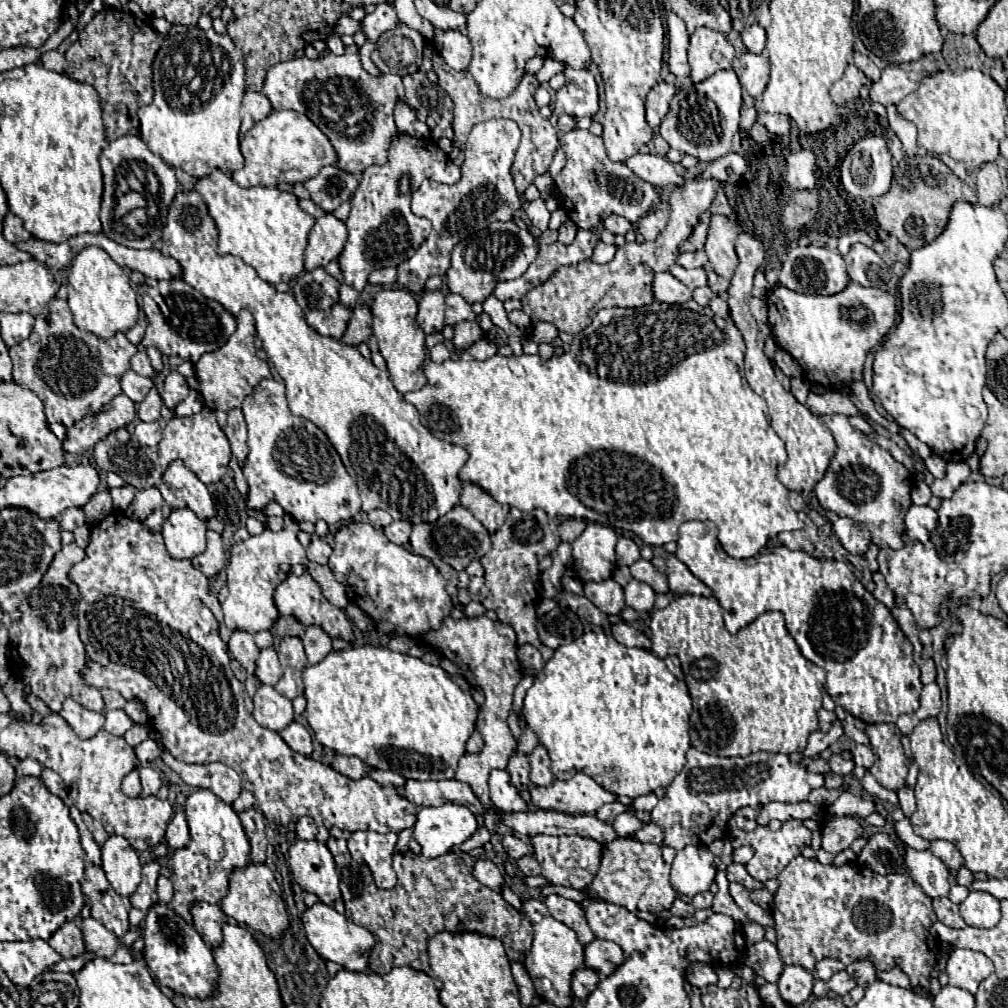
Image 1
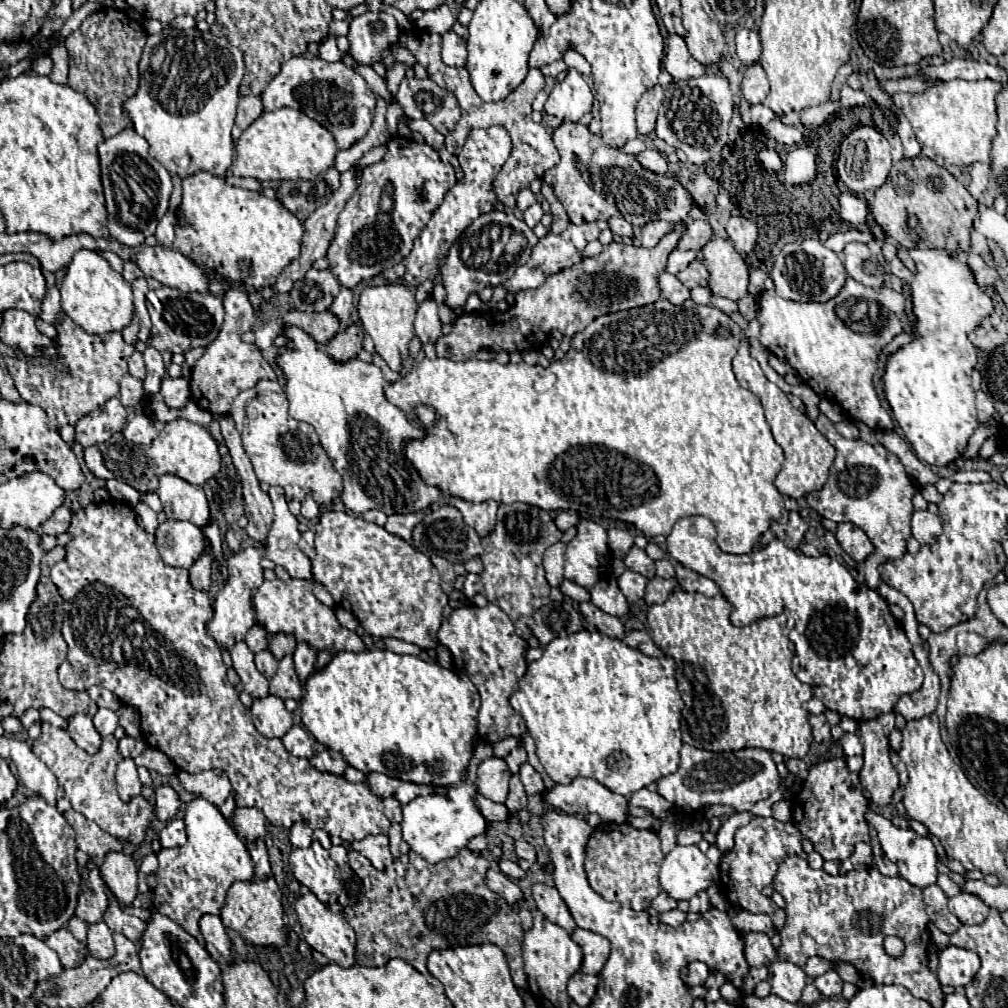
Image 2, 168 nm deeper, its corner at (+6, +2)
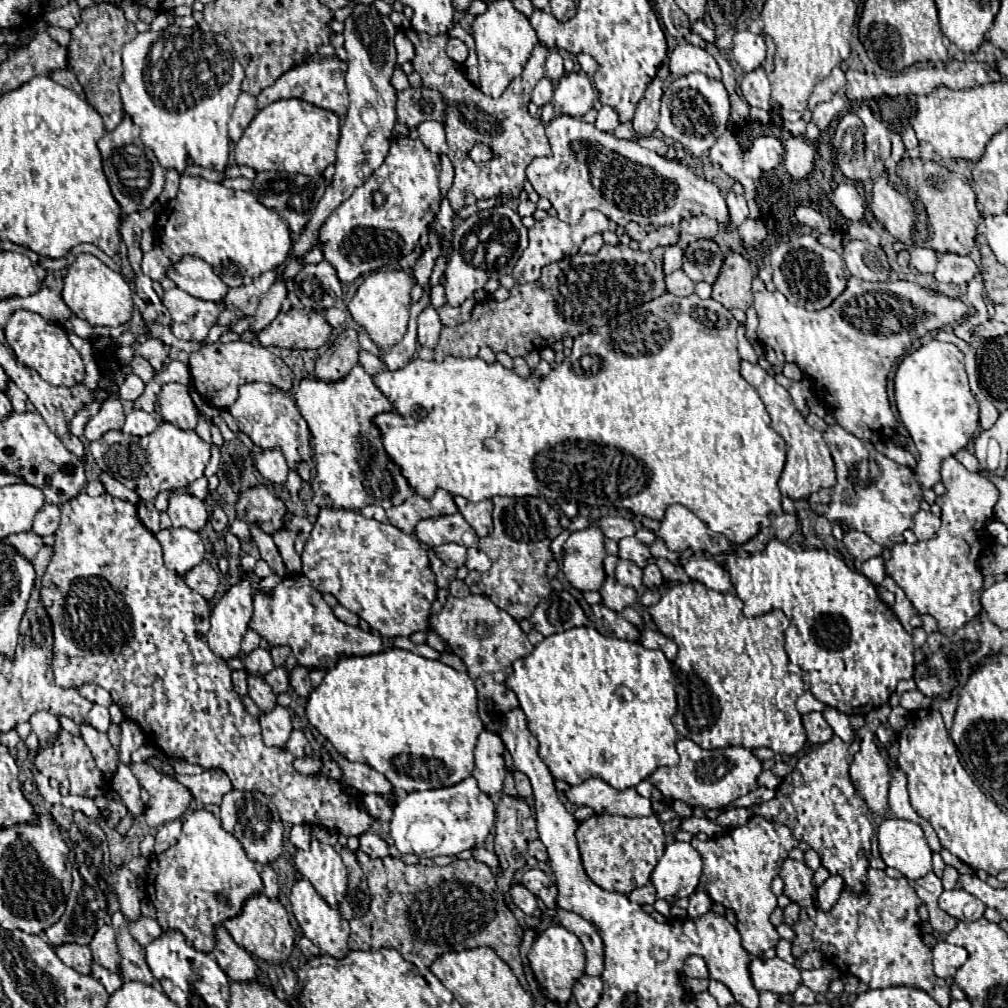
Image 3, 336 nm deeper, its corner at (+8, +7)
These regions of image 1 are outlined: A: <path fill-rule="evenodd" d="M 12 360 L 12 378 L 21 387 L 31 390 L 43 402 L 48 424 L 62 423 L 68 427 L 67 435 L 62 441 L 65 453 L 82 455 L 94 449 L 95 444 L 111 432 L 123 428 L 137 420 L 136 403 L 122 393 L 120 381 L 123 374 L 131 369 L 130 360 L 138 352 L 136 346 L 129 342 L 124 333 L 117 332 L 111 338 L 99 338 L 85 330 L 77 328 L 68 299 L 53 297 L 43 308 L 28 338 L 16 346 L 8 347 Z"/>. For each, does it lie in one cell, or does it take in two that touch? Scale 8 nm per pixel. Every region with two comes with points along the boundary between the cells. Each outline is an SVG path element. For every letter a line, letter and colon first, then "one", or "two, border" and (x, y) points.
A: two, border (121, 393), (111, 399), (97, 412), (86, 414), (68, 427)

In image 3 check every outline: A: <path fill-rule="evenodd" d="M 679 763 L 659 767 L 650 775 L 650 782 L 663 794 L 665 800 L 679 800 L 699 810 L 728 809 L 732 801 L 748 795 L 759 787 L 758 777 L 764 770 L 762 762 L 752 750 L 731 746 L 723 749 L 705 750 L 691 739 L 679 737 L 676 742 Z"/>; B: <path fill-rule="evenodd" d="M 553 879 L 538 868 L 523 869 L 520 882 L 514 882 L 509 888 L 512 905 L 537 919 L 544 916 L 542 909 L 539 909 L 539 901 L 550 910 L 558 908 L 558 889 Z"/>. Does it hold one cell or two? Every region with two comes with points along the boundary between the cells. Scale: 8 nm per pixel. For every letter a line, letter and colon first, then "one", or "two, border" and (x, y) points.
A: one
B: two, border (519, 884), (522, 884), (539, 900)

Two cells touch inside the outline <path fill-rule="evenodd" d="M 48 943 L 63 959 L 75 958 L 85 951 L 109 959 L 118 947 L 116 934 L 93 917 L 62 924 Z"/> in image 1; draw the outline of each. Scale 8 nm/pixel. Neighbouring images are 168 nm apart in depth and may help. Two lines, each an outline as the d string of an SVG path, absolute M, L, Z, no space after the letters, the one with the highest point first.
M93 917L78 920L83 934L86 951L94 952L97 957L111 958L118 947L118 939L114 932L105 928L104 924Z
M77 921L62 924L51 935L48 943L63 959L75 958L86 951L83 934Z

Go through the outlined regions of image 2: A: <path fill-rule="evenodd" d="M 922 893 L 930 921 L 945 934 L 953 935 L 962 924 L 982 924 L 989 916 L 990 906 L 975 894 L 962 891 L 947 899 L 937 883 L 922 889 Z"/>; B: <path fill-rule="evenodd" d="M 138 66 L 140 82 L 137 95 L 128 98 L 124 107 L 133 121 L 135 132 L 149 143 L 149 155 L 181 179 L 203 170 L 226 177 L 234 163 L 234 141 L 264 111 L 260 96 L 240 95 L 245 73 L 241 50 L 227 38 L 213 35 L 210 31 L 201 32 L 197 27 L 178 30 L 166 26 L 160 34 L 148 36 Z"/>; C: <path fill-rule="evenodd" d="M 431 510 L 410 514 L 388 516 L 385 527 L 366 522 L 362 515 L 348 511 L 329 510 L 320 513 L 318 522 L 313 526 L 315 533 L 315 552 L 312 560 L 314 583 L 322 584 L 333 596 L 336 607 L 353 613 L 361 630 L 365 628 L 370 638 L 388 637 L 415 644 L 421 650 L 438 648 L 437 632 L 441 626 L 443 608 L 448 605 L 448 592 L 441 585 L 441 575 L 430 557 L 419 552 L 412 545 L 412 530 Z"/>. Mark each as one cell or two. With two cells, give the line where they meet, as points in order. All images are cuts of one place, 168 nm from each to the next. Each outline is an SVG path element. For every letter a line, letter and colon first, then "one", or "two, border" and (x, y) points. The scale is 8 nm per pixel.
A: two, border (948, 899), (947, 908), (962, 923)
B: two, border (240, 95), (231, 128), (231, 137), (234, 140)
C: two, border (384, 529), (398, 535), (411, 543)

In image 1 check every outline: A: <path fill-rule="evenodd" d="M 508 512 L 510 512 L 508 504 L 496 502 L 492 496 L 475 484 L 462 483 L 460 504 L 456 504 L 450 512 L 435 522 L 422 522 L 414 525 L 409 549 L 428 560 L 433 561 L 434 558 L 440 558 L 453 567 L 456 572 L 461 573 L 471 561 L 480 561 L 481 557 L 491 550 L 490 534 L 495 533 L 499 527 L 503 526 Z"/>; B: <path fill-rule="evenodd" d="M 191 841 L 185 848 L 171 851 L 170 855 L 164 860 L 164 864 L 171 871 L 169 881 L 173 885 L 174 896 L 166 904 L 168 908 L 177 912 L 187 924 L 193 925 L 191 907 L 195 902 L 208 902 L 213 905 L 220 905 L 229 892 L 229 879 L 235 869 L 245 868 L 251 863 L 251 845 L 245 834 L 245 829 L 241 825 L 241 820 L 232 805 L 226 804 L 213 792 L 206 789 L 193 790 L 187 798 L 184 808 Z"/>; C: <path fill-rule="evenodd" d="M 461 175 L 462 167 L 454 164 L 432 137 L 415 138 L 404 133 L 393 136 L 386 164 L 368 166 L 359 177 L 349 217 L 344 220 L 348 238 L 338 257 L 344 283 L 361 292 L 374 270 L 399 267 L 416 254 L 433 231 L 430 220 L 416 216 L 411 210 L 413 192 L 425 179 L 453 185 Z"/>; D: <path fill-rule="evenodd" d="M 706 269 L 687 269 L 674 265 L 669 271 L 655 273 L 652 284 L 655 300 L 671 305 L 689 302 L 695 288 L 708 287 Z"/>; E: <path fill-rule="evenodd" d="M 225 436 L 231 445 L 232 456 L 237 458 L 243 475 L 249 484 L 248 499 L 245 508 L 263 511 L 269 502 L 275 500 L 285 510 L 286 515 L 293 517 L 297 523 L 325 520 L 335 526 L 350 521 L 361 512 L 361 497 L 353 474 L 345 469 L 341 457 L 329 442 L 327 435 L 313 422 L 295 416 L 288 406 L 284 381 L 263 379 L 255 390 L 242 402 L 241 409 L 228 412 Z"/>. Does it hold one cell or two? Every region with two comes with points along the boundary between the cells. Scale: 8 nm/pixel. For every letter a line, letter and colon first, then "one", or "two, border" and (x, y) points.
A: two, border (460, 502), (475, 518), (490, 533)
B: one
C: one
D: two, border (667, 271), (680, 281), (692, 290)
E: two, border (241, 409), (247, 428), (246, 443), (248, 447), (248, 453), (242, 467)

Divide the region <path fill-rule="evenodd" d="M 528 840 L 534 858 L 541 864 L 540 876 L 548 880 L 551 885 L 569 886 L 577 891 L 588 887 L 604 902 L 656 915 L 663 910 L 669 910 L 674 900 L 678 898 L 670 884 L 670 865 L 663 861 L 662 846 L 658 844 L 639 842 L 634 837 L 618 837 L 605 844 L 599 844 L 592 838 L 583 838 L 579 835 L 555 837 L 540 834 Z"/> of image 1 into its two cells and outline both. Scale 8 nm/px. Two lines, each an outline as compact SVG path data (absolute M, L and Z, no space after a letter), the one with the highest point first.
M540 834L528 838L536 861L541 864L541 875L549 884L569 886L575 890L587 888L599 870L602 844L582 836L548 836Z
M618 837L602 844L599 870L597 870L595 878L593 878L588 888L592 889L592 893L604 902L628 907L630 910L651 912L656 915L663 912L663 910L669 910L674 900L678 898L670 884L670 865L663 861L662 846L639 842L634 837Z

